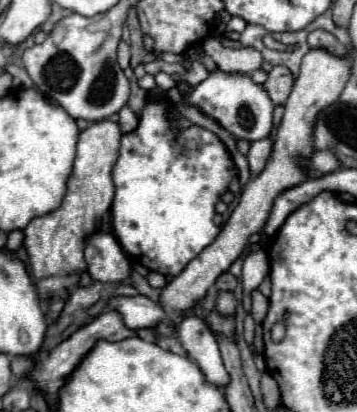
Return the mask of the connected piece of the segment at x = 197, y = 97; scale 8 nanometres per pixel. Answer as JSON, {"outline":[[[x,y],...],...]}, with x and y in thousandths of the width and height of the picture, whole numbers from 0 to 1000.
{"outline":[[[602,170],[585,180],[580,194],[552,204],[535,228],[513,238],[513,228],[496,214],[479,214],[468,223],[468,238],[479,252],[507,252],[518,243],[524,257],[557,262],[574,282],[597,286],[613,296],[641,325],[714,345],[714,340],[742,340],[765,320],[765,267],[770,252],[754,243],[748,223],[737,218],[731,204],[714,204],[692,180],[636,180],[619,170]]]}

